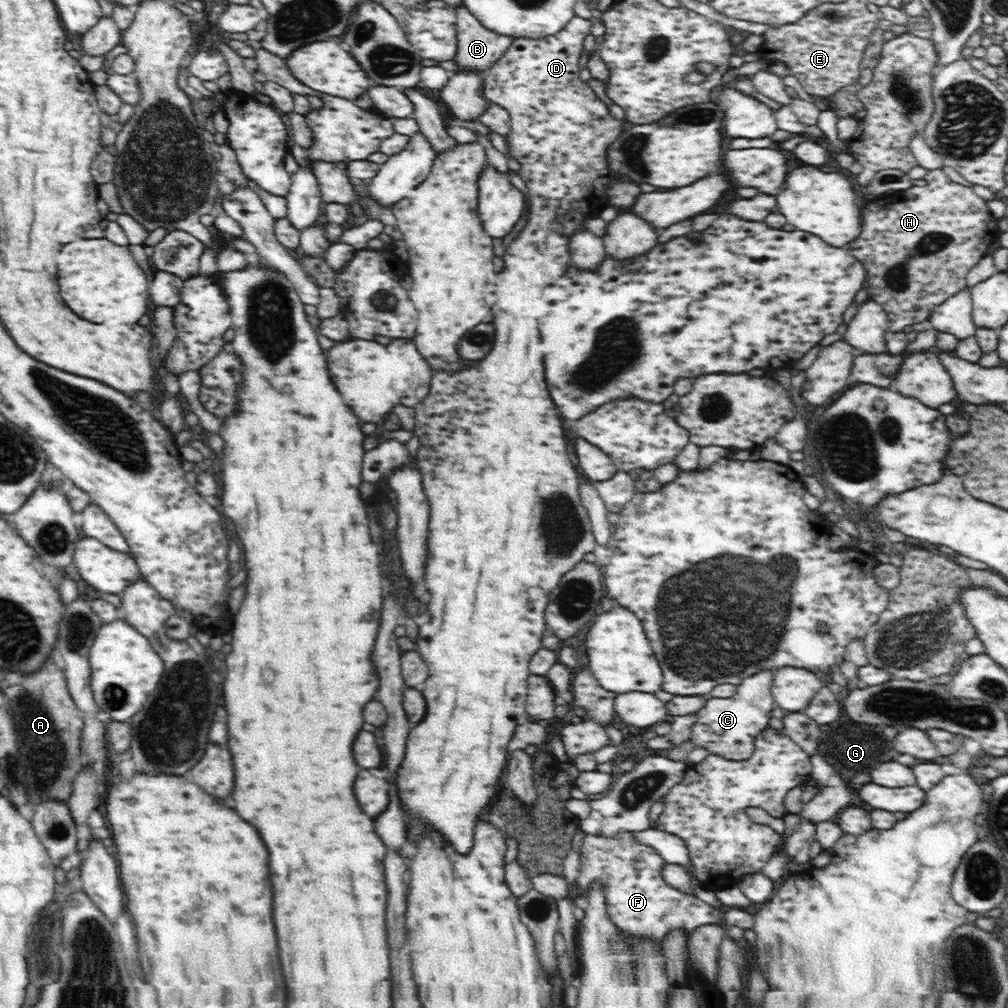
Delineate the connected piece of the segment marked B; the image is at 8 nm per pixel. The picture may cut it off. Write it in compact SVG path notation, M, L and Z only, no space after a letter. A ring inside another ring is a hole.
M465 7L456 8L457 47L453 60L457 72L473 72L482 76L506 54L511 38L496 34L479 23Z

